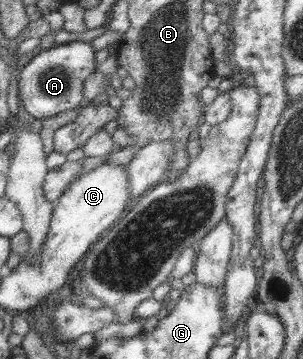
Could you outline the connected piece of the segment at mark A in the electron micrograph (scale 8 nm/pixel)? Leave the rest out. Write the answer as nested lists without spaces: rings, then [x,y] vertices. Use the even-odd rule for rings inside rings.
[[[70,41],[50,49],[40,50],[24,67],[20,68],[18,95],[24,111],[36,120],[58,115],[61,111],[79,108],[83,82],[95,71],[95,52],[89,43]]]

